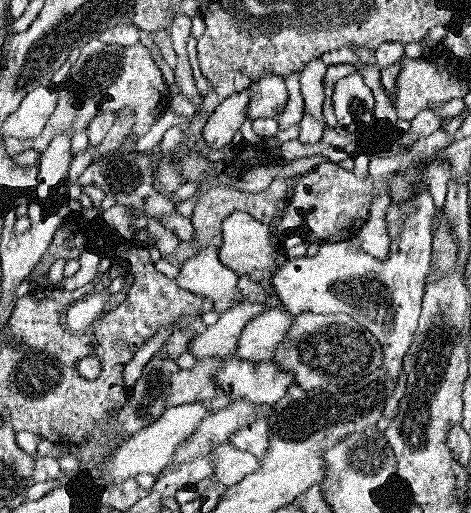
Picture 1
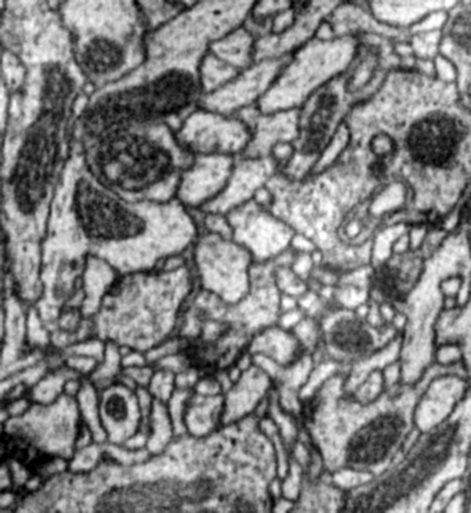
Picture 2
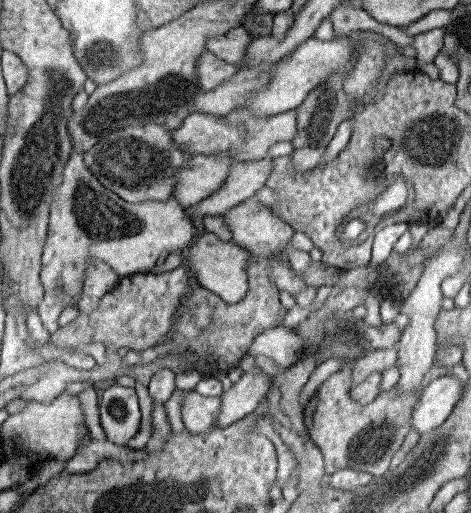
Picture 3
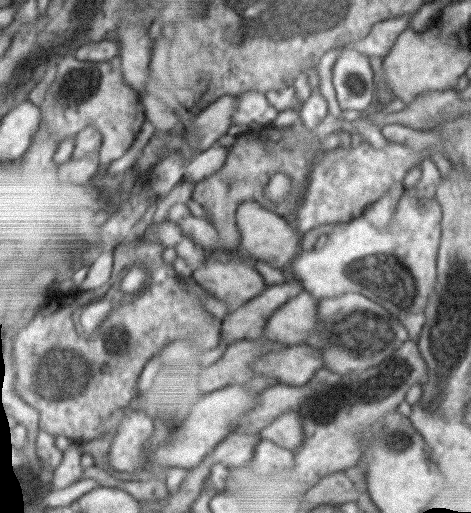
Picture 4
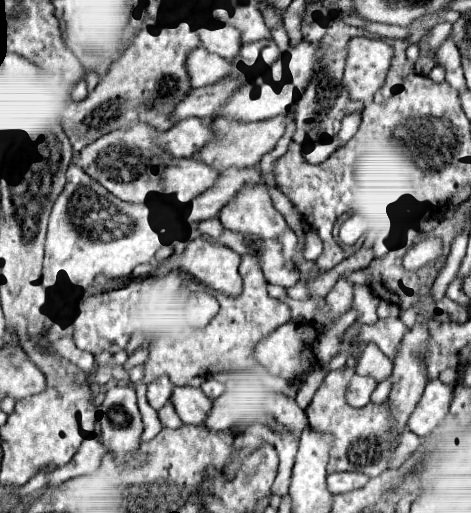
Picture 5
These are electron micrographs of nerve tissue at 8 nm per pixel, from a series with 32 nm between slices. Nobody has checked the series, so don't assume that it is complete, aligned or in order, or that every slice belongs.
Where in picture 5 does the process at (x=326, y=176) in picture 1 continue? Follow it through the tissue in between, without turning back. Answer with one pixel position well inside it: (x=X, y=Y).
(x=105, y=322)

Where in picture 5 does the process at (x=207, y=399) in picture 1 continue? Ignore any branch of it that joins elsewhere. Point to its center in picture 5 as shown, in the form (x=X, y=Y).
(x=238, y=145)

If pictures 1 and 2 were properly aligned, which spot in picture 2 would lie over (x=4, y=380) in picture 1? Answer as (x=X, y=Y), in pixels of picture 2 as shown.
(x=466, y=132)

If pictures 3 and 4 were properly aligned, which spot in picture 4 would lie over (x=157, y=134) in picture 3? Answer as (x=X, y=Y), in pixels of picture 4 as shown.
(x=334, y=363)

